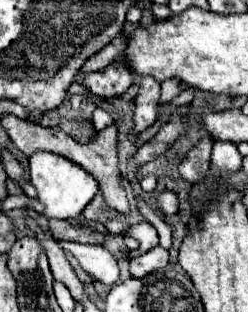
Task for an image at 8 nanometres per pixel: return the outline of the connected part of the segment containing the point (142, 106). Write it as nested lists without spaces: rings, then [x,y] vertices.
[[[144,77],[140,83],[140,93],[136,97],[132,135],[138,135],[148,127],[152,127],[152,123],[156,121],[158,101],[160,101],[160,85],[152,77]]]

